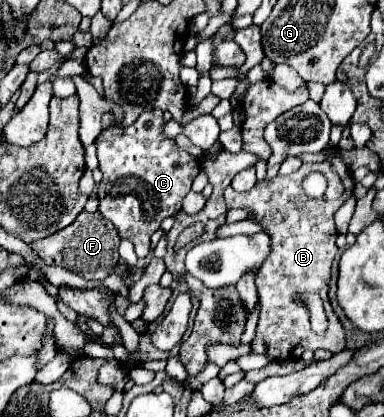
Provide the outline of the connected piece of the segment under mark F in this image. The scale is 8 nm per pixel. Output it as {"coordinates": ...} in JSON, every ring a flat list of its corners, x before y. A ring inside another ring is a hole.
{"coordinates":[[84,210,78,214,78,220,70,224,70,228,64,228,62,232,56,232,54,236,36,240,30,246,34,252,40,254,40,258,46,264,56,264,86,280,100,282,108,278,118,264,118,244,120,244,120,238,114,224,110,224,110,220,106,220,100,212,90,214]]}

